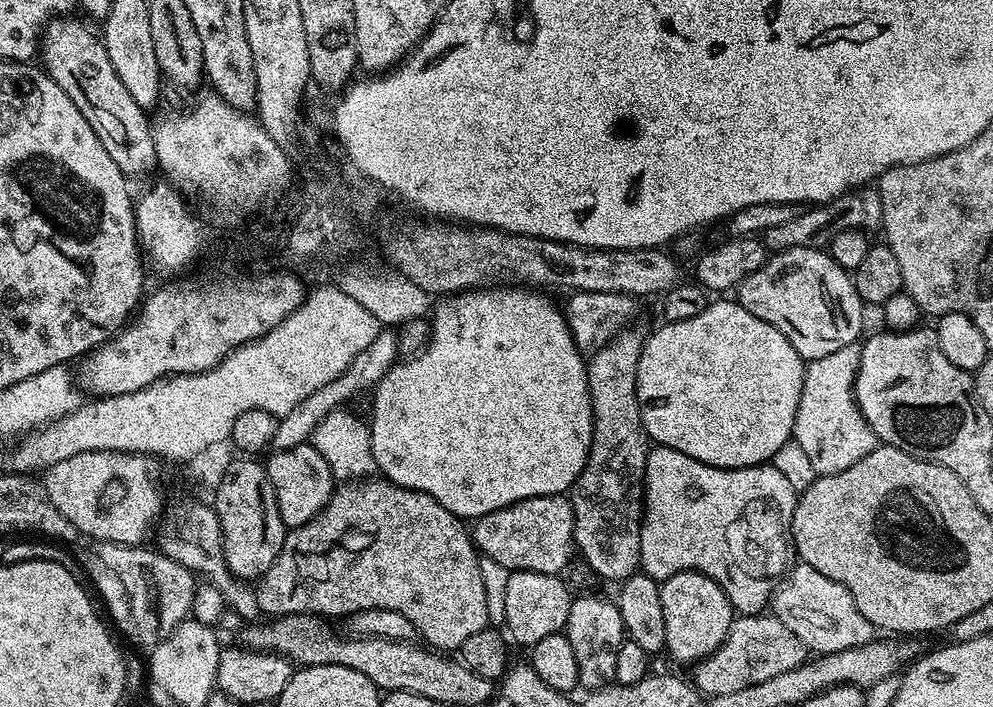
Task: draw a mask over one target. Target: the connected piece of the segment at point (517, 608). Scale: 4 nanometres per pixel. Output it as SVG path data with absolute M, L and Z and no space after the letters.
M509 571L508 581L506 582L506 618L503 627L513 641L516 639L520 644L531 646L542 642L542 638L550 638L550 634L564 631L566 618L570 618L570 606L574 596L573 593L568 593L568 588L562 581L563 579L560 576L551 576L541 572Z

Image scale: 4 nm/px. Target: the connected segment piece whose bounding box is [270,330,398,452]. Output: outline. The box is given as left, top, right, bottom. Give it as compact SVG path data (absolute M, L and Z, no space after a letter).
M381 330L374 338L374 342L370 342L370 346L366 346L366 350L362 350L362 354L358 354L358 358L354 358L354 362L350 362L348 369L338 378L334 378L334 382L326 382L326 386L314 390L314 394L310 394L310 398L302 398L302 402L298 402L298 406L294 406L294 410L290 410L290 414L277 419L274 438L270 445L271 451L281 452L282 450L290 450L299 444L309 443L318 422L322 422L322 418L326 418L328 412L347 405L349 403L347 400L354 399L359 392L364 392L367 388L368 391L375 389L376 385L380 383L380 379L390 371L397 360L396 332Z

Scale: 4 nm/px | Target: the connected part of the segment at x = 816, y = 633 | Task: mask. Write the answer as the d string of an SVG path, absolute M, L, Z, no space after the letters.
M803 562L797 563L782 582L777 583L770 601L770 612L786 622L787 628L798 634L812 654L850 650L868 643L874 636L872 624L866 622L866 618L862 618L862 610L854 606L850 590L834 582L834 578L826 578L826 574L818 574L814 566Z

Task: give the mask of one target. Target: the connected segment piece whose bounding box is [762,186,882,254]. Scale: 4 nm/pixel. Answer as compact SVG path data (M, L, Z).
M865 186L845 194L836 196L827 204L817 204L805 207L798 214L798 218L790 218L779 226L773 226L762 234L765 248L769 253L775 254L794 250L795 248L824 248L834 238L834 234L841 232L843 228L868 228L879 229L882 225L882 198L875 187Z

